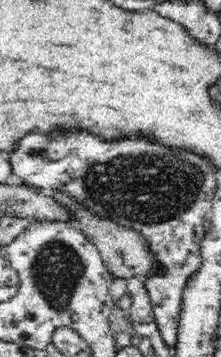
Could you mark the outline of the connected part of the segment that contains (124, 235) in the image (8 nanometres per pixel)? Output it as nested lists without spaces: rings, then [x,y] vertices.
[[[75,203],[69,209],[74,212],[74,216],[77,218],[74,224],[98,248],[104,265],[114,278],[143,279],[146,276],[146,273],[149,272],[150,260],[149,255],[146,254],[145,241],[143,241],[141,235],[97,216],[89,218],[86,214],[87,210],[79,204]]]

